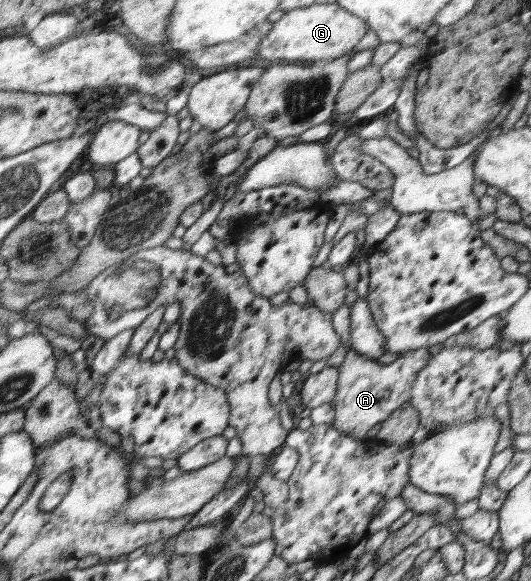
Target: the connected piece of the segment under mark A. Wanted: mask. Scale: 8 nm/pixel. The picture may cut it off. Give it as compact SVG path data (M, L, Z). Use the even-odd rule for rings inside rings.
M339 304L333 310L335 311L333 313L334 328L339 335L342 335L347 353L345 361L339 366L336 396L330 403L335 411L331 426L342 432L344 436L363 440L363 437L369 437L367 433L371 427L375 427L381 421L385 422L387 417L390 417L409 399L409 389L413 389L415 383L415 371L421 371L429 365L430 354L428 348L423 348L405 353L391 364L379 364L377 360L367 358L364 354L348 347L351 343L349 340L349 335L351 335L350 305Z

